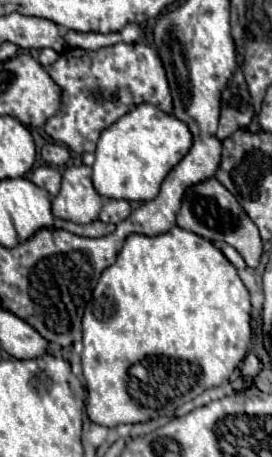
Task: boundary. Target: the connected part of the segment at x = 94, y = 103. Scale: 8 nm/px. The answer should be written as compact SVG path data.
M117 43L97 51L69 49L47 67L61 89L61 109L47 119L45 133L75 153L93 153L99 135L139 103L151 103L165 113L173 111L167 75L157 51L145 43Z

